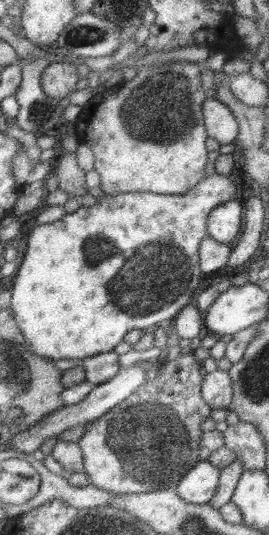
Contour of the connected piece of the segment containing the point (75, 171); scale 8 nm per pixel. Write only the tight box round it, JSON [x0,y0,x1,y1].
[55,151,90,197]

